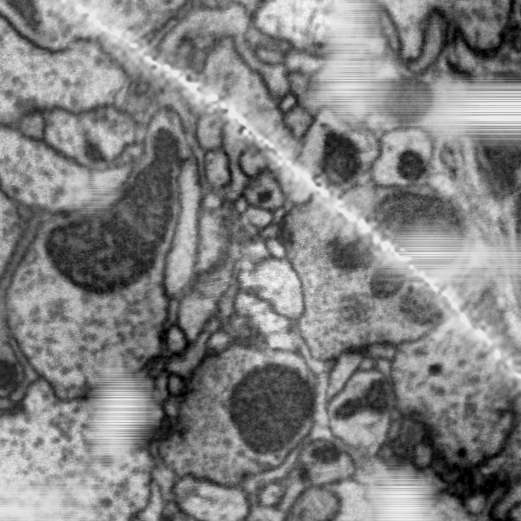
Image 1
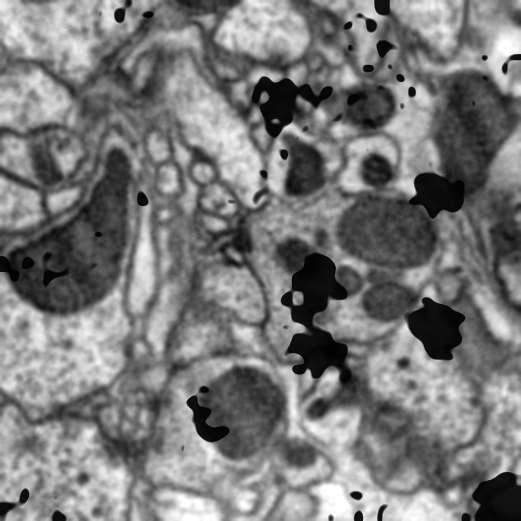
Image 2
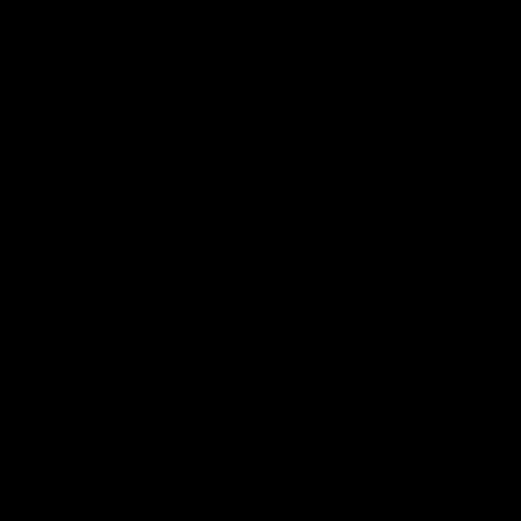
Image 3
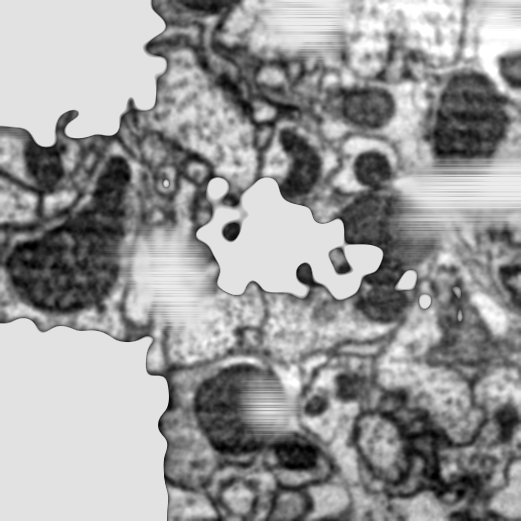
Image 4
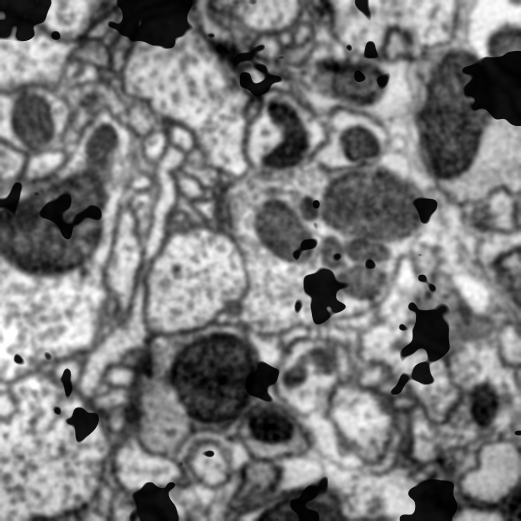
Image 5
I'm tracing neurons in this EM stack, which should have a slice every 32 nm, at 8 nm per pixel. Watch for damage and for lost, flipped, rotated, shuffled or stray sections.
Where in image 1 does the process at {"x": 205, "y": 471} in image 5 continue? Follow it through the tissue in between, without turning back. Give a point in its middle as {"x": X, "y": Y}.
{"x": 271, "y": 496}

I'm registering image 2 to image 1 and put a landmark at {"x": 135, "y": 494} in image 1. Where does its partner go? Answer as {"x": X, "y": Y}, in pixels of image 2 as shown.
{"x": 114, "y": 510}

